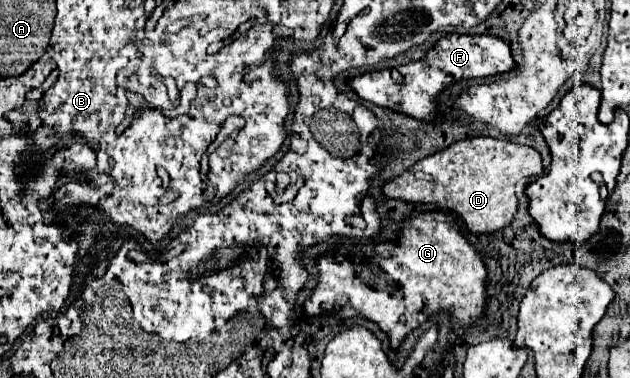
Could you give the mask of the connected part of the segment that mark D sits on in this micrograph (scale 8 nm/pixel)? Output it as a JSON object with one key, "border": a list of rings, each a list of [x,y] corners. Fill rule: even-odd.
{"border":[[[477,137],[457,141],[451,147],[417,161],[401,177],[383,185],[391,199],[407,203],[433,203],[455,213],[471,233],[493,233],[511,223],[517,211],[515,183],[527,175],[541,173],[541,155],[533,147],[505,139]],[[539,157],[539,159],[531,159]]]}

